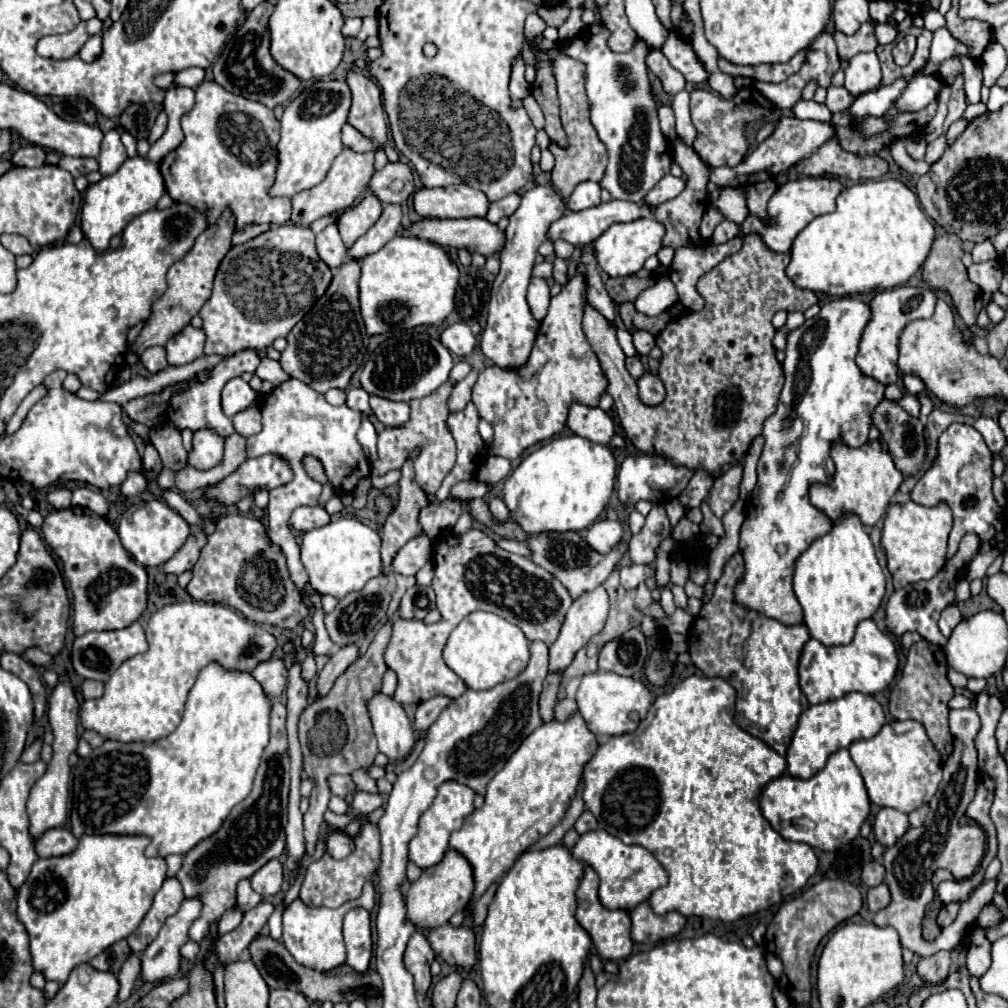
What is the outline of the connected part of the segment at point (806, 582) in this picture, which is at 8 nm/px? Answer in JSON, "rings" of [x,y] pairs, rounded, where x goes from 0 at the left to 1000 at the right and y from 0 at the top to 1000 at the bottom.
{"rings":[[[843,510],[835,516],[831,516],[819,532],[812,534],[792,554],[790,563],[788,563],[788,587],[790,587],[790,593],[796,601],[796,605],[798,605],[798,619],[802,621],[804,631],[810,633],[812,637],[815,637],[817,641],[843,639],[851,617],[865,613],[869,609],[869,605],[873,603],[873,597],[879,589],[879,575],[877,575],[877,567],[869,556],[865,536],[851,512]]]}

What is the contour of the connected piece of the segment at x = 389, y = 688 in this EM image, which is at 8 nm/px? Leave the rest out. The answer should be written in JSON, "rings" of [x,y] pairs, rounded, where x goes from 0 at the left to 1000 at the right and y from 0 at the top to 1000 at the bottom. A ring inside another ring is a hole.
{"rings":[[[385,663],[383,669],[381,669],[381,673],[379,673],[379,687],[385,688],[385,690],[389,690],[391,685],[393,685],[393,669]]]}

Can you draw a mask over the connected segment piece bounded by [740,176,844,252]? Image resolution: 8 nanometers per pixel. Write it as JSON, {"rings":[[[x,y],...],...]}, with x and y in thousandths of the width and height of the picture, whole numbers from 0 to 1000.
{"rings":[[[823,175],[792,177],[792,179],[786,179],[786,181],[780,181],[778,185],[774,185],[768,190],[768,194],[762,200],[760,208],[762,208],[762,216],[766,218],[766,222],[762,222],[760,218],[756,218],[752,214],[742,214],[734,226],[736,226],[738,232],[752,230],[758,236],[758,240],[762,242],[762,246],[768,248],[768,250],[782,250],[788,236],[792,234],[792,230],[796,226],[802,224],[802,220],[806,220],[813,212],[827,210],[829,194],[835,190],[835,187],[837,185],[829,177],[823,177]]]}

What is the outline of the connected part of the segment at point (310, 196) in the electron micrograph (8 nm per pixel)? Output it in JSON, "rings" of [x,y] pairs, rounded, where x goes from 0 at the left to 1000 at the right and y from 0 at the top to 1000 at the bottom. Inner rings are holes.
{"rings":[[[341,147],[337,151],[337,155],[331,159],[325,175],[315,185],[312,185],[308,188],[300,188],[300,190],[290,194],[290,216],[288,216],[288,220],[294,224],[308,224],[312,218],[315,218],[323,212],[343,208],[353,198],[353,194],[357,194],[357,190],[363,187],[369,173],[371,173],[371,151],[355,153],[347,147]]]}

